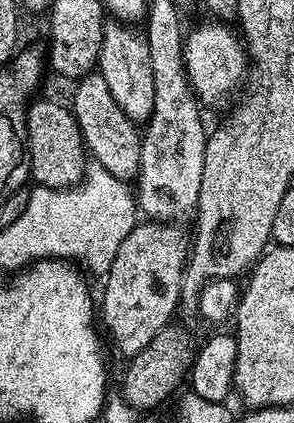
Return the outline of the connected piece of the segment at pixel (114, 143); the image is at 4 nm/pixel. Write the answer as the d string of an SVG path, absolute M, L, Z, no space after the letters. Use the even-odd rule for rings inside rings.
M100 71L88 72L76 81L73 92L71 109L78 122L81 136L86 149L91 153L92 159L101 164L105 170L111 170L115 178L126 182L137 179L137 171L141 165L141 138L142 133L138 125L115 102L107 82L103 82Z

